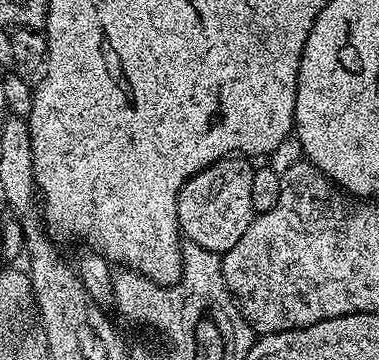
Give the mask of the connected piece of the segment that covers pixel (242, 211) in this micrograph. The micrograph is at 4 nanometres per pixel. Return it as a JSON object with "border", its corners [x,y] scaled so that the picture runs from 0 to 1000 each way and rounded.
{"border":[[[615,431],[567,447],[554,464],[512,483],[499,503],[470,531],[470,619],[483,667],[499,681],[520,681],[557,703],[588,706],[649,653],[649,631],[660,631],[668,603],[675,600],[665,558],[670,511],[670,458],[657,439]]]}

